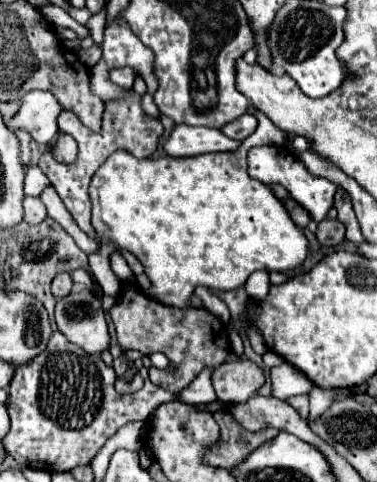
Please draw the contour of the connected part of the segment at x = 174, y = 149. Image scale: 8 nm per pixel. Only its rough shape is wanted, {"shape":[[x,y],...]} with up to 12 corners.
{"shape":[[177,124],[169,156],[233,152],[239,140],[217,128]]}

